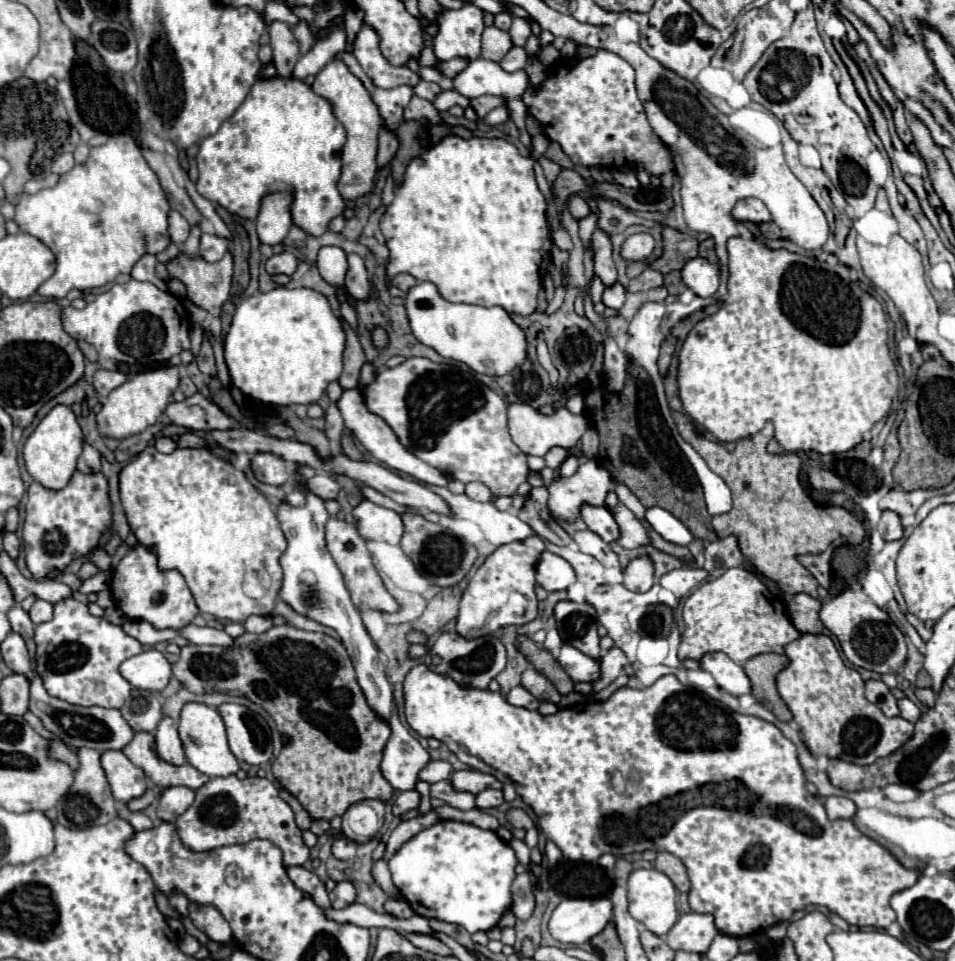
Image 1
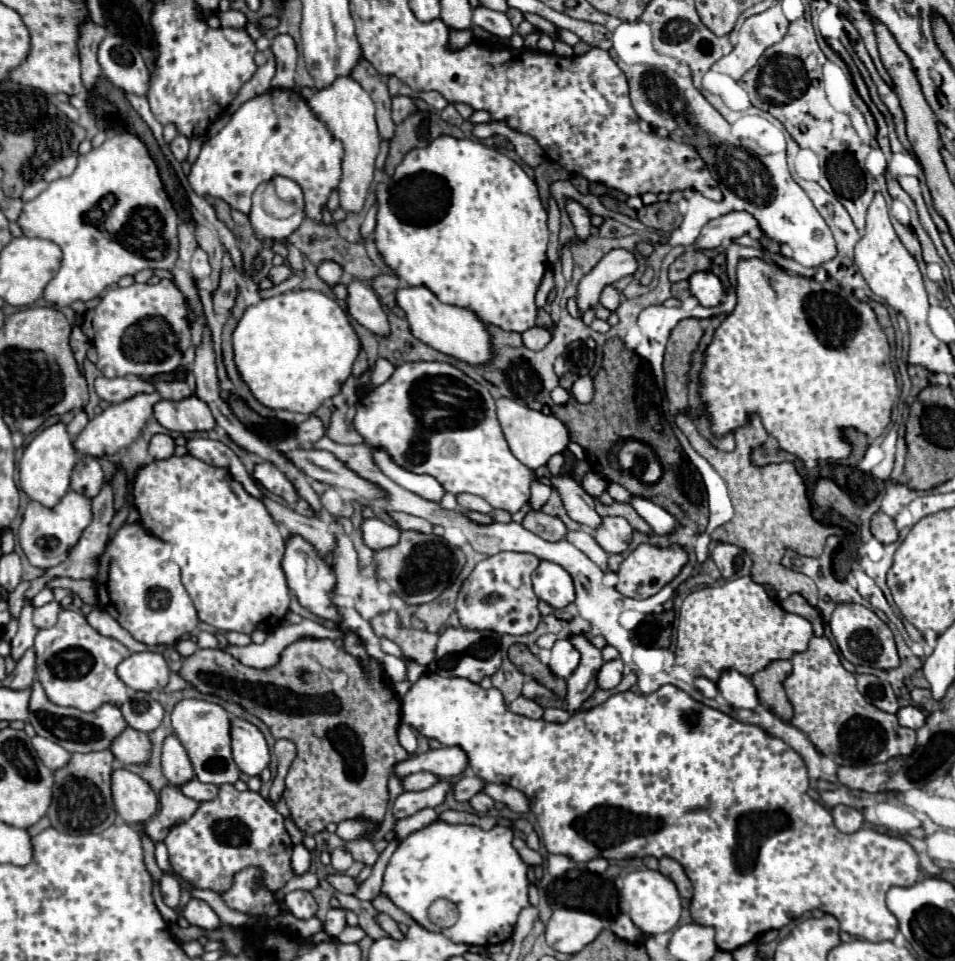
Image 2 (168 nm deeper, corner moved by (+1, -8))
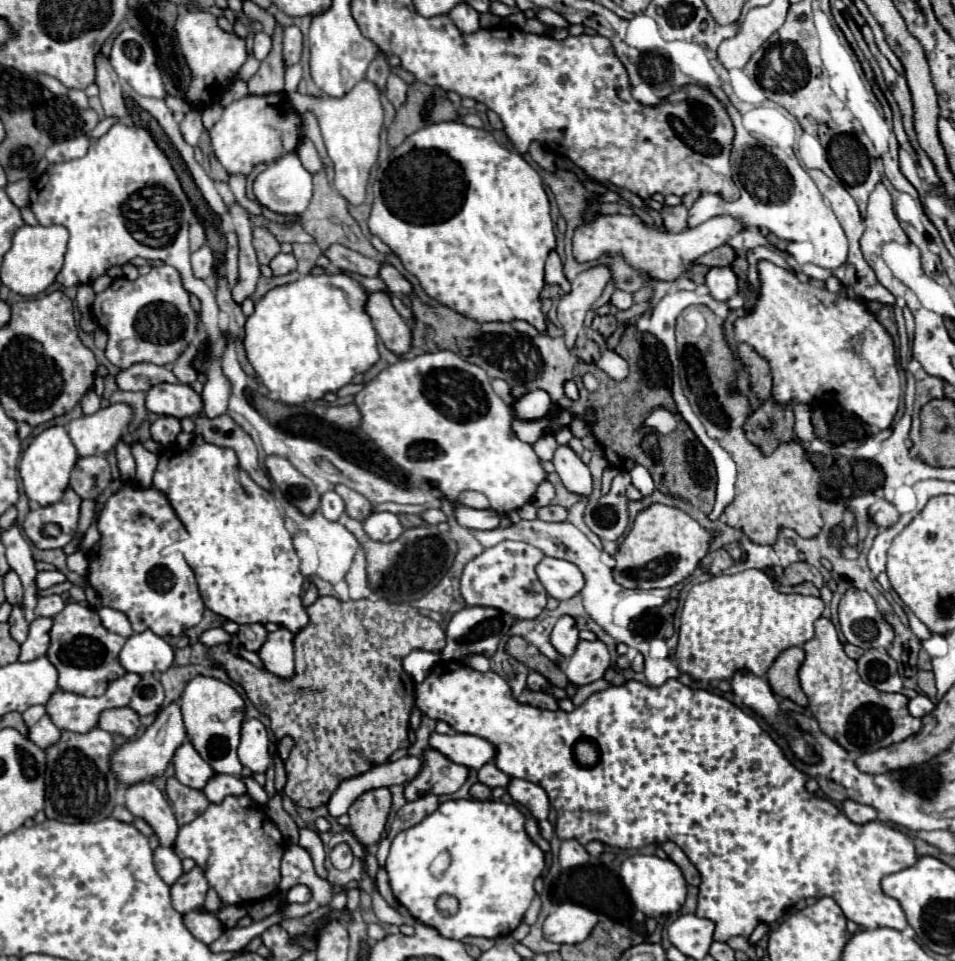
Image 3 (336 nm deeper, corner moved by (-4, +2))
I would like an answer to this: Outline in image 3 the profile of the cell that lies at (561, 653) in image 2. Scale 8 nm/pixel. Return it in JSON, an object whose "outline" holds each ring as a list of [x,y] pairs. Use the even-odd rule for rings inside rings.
{"outline":[[[561,616],[557,620],[555,628],[551,630],[551,644],[565,658],[569,658],[575,652],[575,646],[579,644],[579,630],[577,630],[575,618]]]}

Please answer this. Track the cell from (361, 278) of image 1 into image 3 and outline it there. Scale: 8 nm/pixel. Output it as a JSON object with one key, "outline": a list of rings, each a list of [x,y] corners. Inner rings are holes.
{"outline":[[[385,292],[369,294],[367,312],[387,350],[391,350],[395,356],[407,354],[411,348],[411,326],[397,314],[389,294]]]}

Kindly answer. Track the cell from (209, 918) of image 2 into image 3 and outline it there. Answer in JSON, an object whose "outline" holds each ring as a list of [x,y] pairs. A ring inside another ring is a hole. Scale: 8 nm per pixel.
{"outline":[[[195,866],[189,872],[183,872],[179,876],[179,880],[171,886],[171,904],[173,904],[173,908],[181,914],[187,914],[187,912],[203,906],[207,888],[209,888],[209,884],[207,884],[205,874],[199,866]]]}

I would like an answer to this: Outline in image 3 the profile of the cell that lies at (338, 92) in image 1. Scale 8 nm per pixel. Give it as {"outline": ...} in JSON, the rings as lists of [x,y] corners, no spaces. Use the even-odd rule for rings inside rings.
{"outline":[[[361,80],[343,98],[327,98],[327,96],[313,98],[307,94],[289,92],[287,100],[297,112],[309,110],[317,116],[323,142],[327,148],[327,156],[331,158],[335,168],[335,178],[333,178],[335,192],[341,194],[349,204],[363,204],[367,194],[369,170],[377,162],[379,134],[383,126],[383,106],[379,102],[379,92],[375,84],[369,80]]]}

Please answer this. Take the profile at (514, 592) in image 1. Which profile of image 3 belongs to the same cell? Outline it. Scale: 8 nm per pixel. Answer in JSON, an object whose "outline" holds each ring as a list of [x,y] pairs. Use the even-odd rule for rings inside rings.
{"outline":[[[503,540],[473,558],[461,574],[461,596],[467,606],[491,606],[519,620],[533,620],[545,610],[547,592],[535,574],[535,566],[543,560],[543,552],[525,542]]]}

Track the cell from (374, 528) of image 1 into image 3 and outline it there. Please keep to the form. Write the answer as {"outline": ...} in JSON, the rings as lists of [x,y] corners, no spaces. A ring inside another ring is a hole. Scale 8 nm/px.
{"outline":[[[373,512],[363,520],[363,530],[369,534],[371,540],[379,542],[393,542],[403,534],[403,526],[399,518],[391,512]]]}

